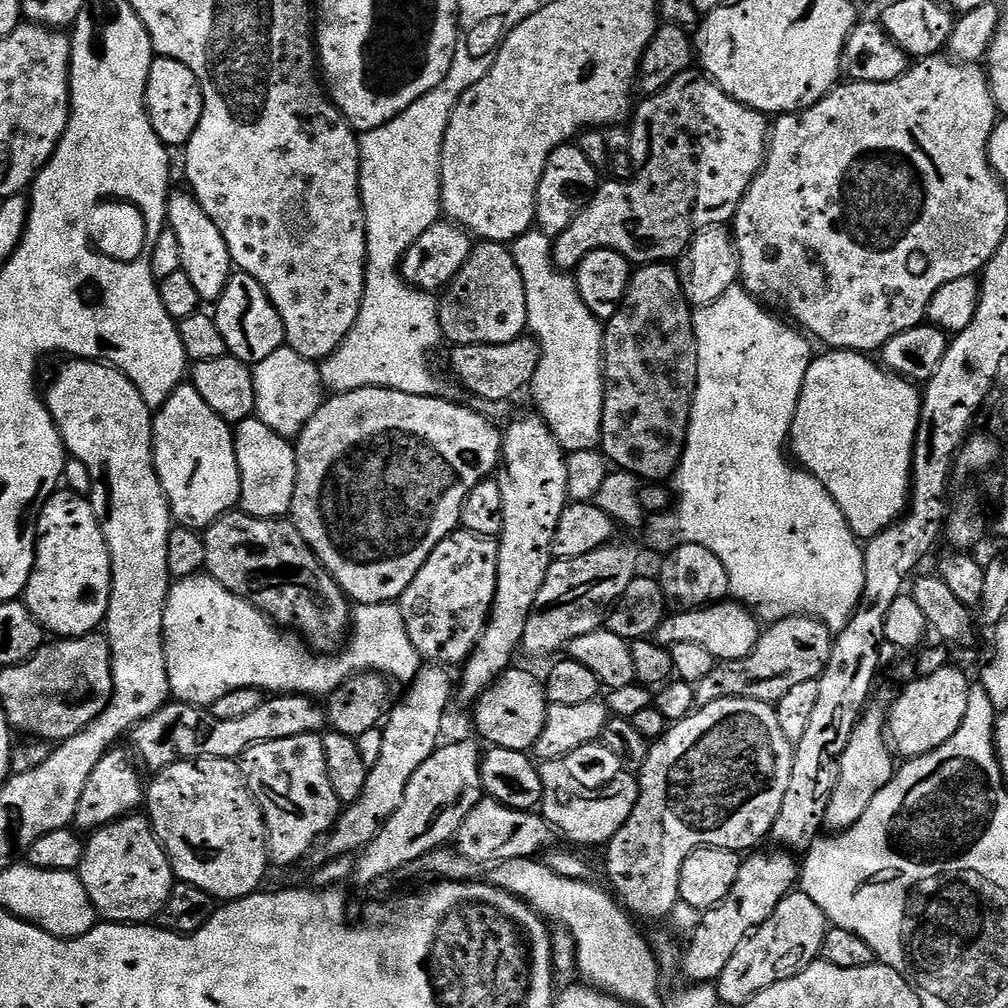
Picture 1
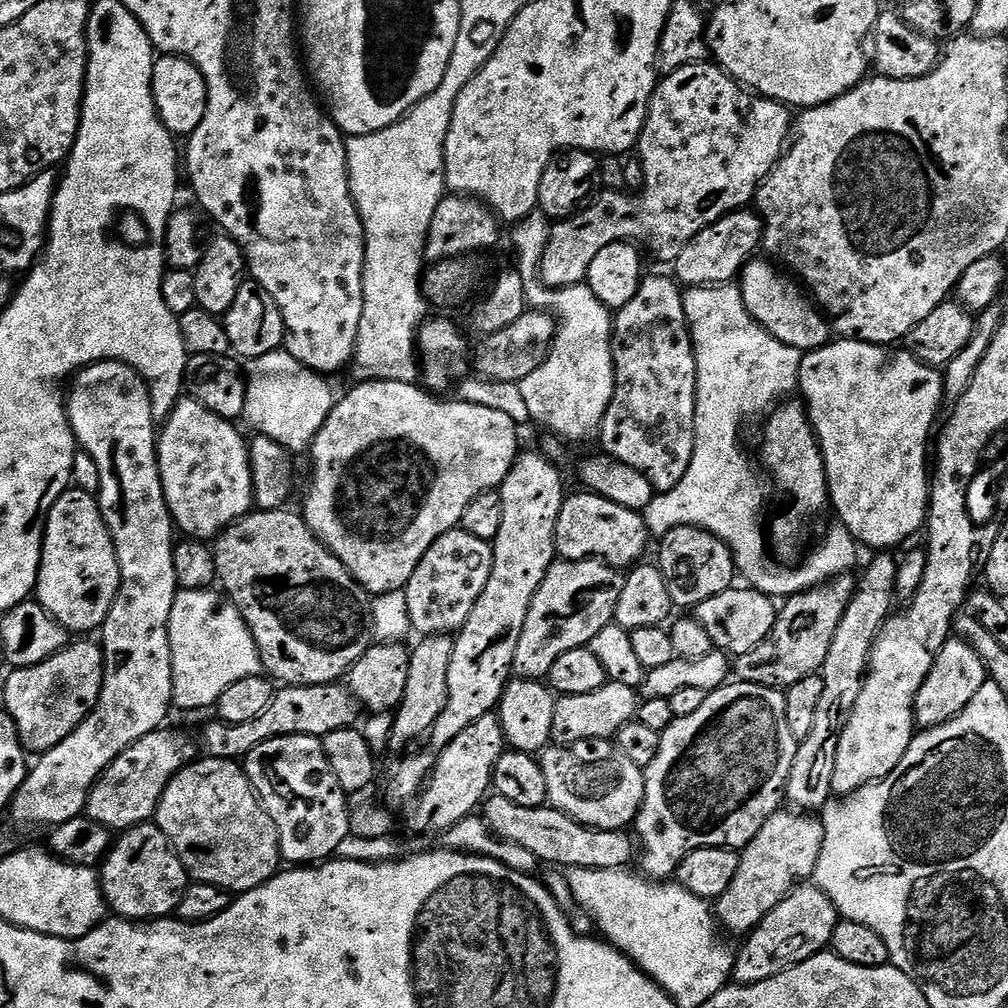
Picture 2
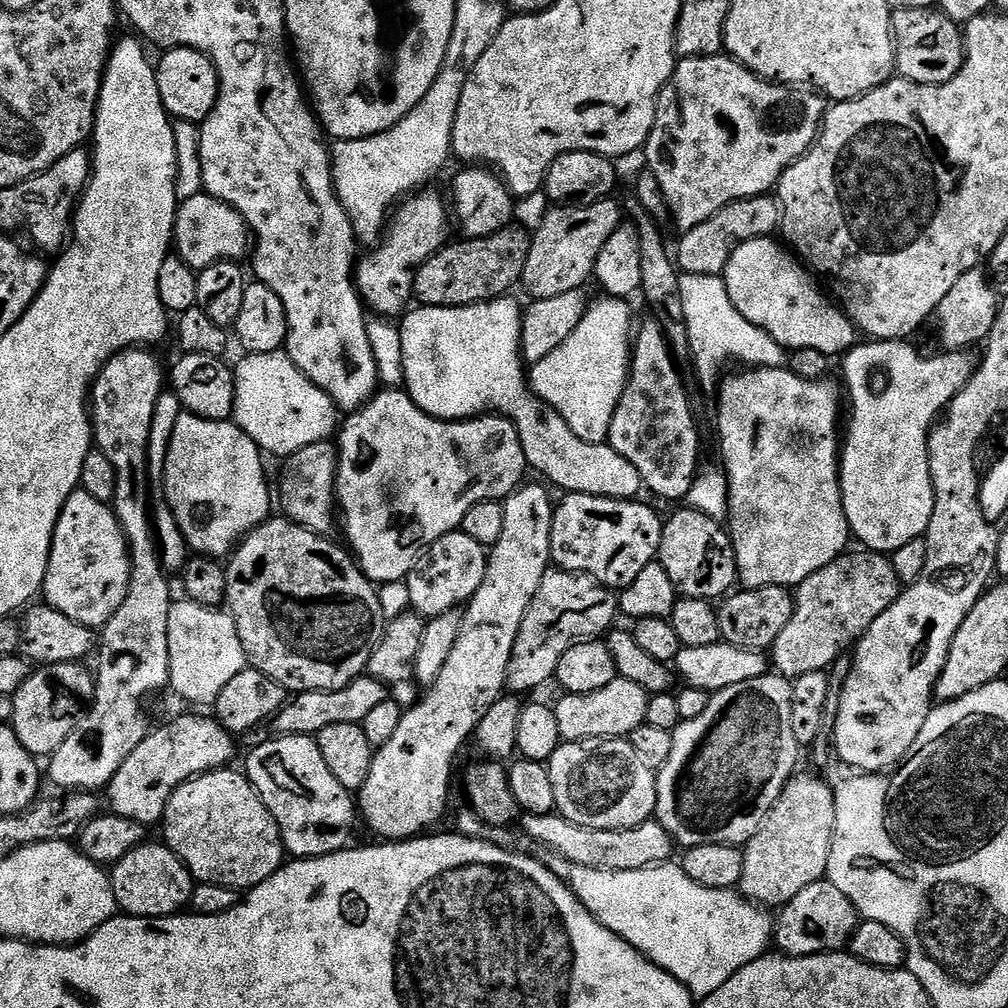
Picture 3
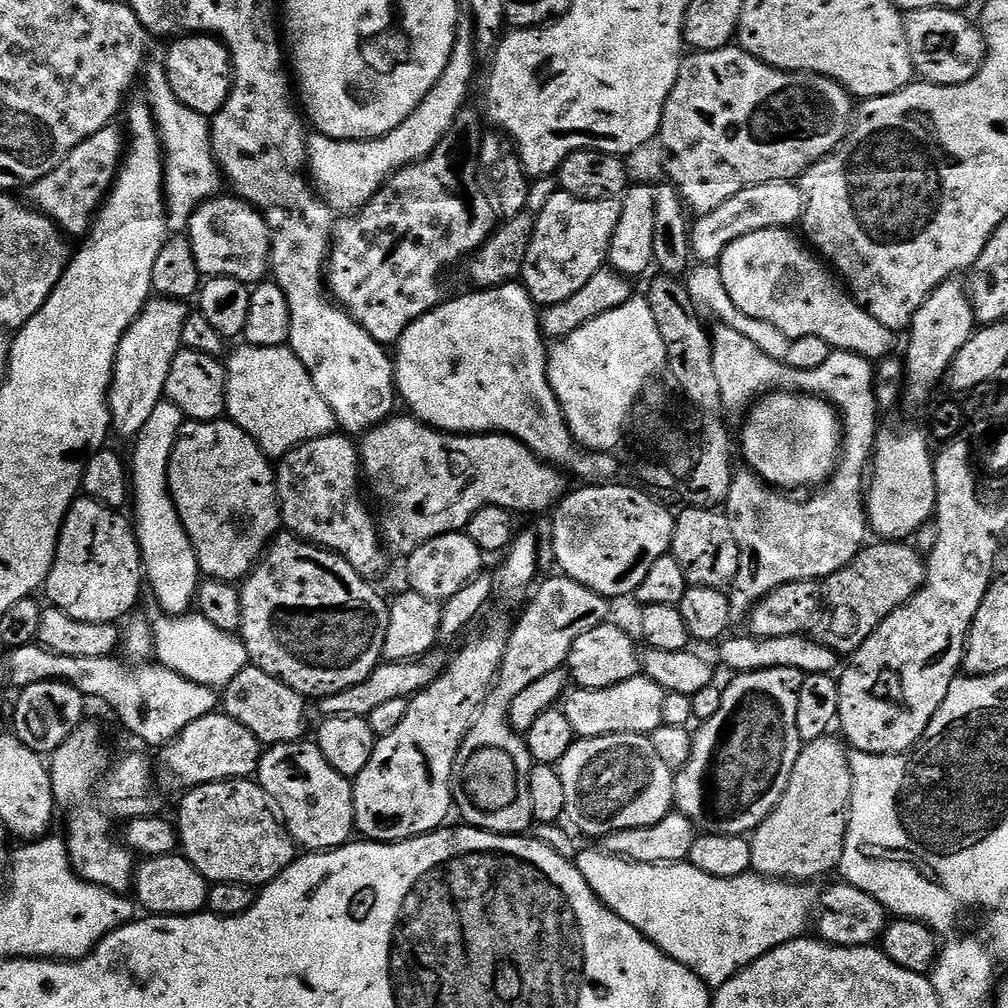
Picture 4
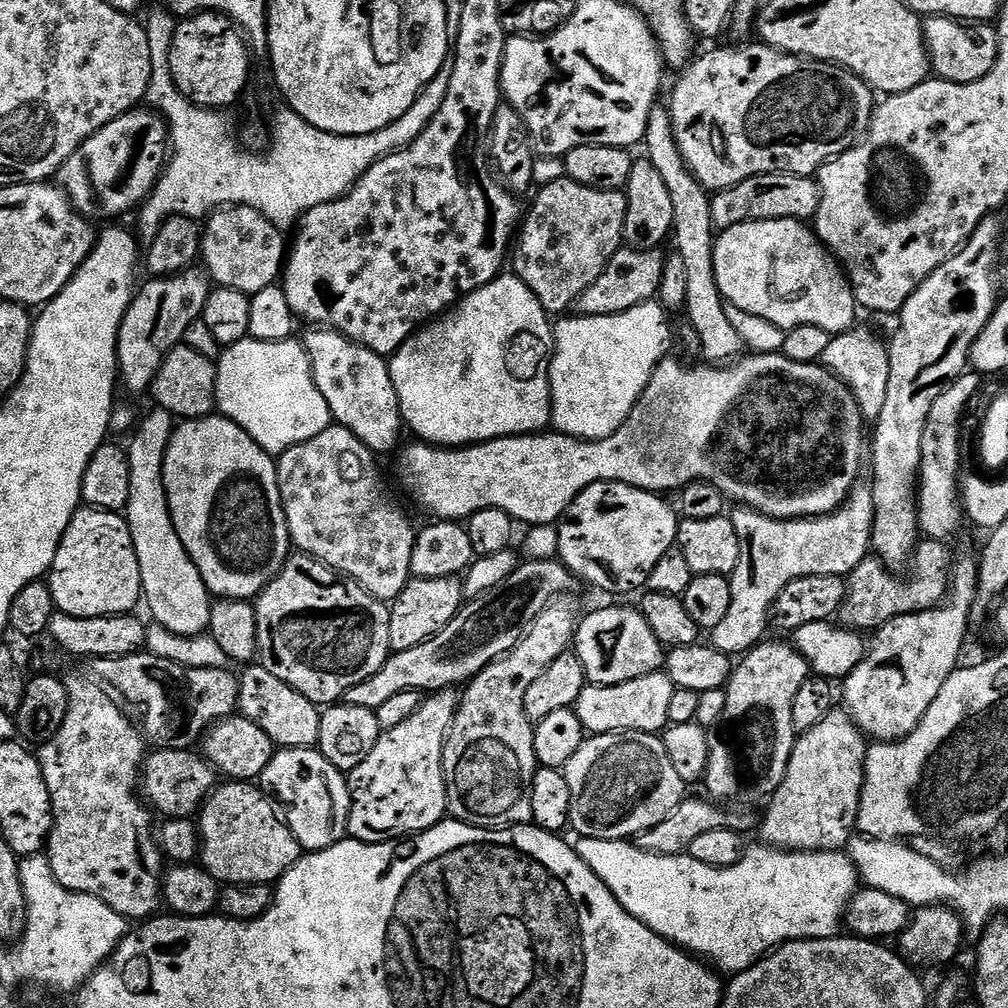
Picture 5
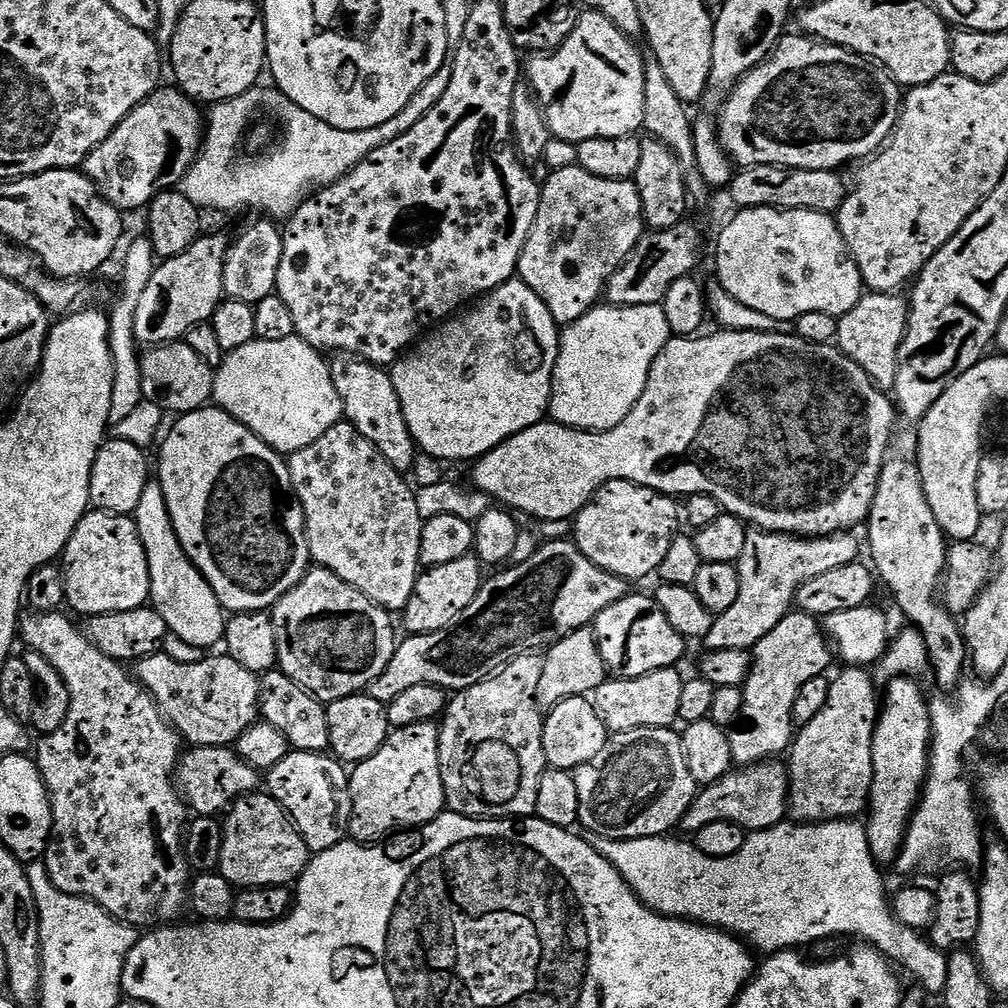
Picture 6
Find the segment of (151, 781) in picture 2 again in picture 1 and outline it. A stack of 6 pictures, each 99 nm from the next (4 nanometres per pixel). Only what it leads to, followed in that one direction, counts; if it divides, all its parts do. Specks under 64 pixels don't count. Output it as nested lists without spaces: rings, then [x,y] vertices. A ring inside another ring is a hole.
[[[117,746],[109,750],[98,762],[98,766],[94,766],[94,771],[86,782],[86,790],[82,790],[82,798],[78,798],[74,824],[81,833],[91,834],[97,828],[104,828],[116,820],[123,820],[124,817],[133,815],[139,809],[136,808],[139,804],[141,807],[145,803],[146,780],[140,777],[141,765],[137,757],[125,748]]]

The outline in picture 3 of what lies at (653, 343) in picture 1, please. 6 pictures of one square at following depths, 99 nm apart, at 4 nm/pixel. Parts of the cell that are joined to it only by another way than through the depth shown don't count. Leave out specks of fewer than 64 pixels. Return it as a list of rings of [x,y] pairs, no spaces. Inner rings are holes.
[[[647,318],[648,320],[639,321],[638,327],[634,332],[634,339],[630,344],[630,363],[628,366],[628,381],[624,384],[622,394],[618,398],[618,406],[614,410],[614,418],[610,422],[610,430],[608,431],[607,444],[613,448],[618,454],[622,454],[622,458],[626,458],[626,462],[631,462],[634,466],[634,470],[638,470],[640,475],[640,483],[645,489],[648,488],[656,496],[661,496],[664,500],[680,500],[683,501],[688,495],[690,486],[696,481],[698,475],[698,467],[696,463],[700,460],[700,432],[696,429],[696,416],[692,413],[692,404],[688,401],[688,392],[684,389],[684,380],[680,377],[678,367],[678,361],[675,356],[672,355],[672,349],[668,346],[668,340],[664,336],[664,328],[655,318]]]

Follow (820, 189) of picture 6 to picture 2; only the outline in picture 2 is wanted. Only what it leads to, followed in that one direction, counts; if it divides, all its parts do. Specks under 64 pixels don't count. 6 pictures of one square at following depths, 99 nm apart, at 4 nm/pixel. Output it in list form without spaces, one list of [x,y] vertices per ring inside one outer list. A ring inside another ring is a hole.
[[[751,207],[739,208],[736,212],[718,218],[706,230],[702,230],[678,254],[674,261],[674,276],[688,288],[708,288],[712,284],[730,284],[739,277],[744,265],[757,255],[764,236],[764,221],[759,211]]]

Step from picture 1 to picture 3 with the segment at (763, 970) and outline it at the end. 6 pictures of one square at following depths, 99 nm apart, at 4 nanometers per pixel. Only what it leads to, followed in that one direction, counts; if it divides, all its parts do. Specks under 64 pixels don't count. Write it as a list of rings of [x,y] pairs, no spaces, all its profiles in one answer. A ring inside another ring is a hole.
[[[826,878],[806,886],[802,894],[798,894],[779,909],[780,917],[774,920],[774,944],[785,956],[814,956],[818,952],[838,952],[847,949],[856,927],[860,925],[861,915],[854,902],[838,890]]]

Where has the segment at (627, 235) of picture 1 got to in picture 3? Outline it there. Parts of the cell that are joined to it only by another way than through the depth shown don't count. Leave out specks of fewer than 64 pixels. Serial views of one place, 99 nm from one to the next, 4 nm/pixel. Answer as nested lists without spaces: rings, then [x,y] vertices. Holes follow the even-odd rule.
[[[727,54],[690,56],[681,59],[677,63],[676,69],[672,72],[667,86],[661,90],[660,97],[656,100],[654,126],[648,135],[648,143],[642,149],[642,156],[648,159],[648,164],[646,164],[647,171],[652,172],[654,178],[658,178],[658,186],[660,187],[660,193],[664,196],[666,212],[670,220],[672,216],[673,222],[680,227],[679,231],[681,233],[689,232],[694,230],[694,226],[706,222],[706,218],[718,214],[718,210],[722,210],[722,206],[726,206],[730,202],[771,193],[775,189],[776,183],[779,182],[780,175],[816,143],[825,111],[826,100],[821,93],[815,90],[805,90],[800,86],[774,84],[771,80],[764,80],[761,76],[756,76],[746,66],[742,66],[737,60],[732,59]],[[609,198],[577,208],[549,207],[546,218],[542,218],[542,222],[531,233],[532,245],[522,279],[522,288],[529,292],[532,300],[570,294],[570,290],[584,288],[587,280],[593,279],[598,254],[602,254],[606,238],[610,238],[610,234],[614,234],[614,230],[622,223],[621,205],[614,201]]]

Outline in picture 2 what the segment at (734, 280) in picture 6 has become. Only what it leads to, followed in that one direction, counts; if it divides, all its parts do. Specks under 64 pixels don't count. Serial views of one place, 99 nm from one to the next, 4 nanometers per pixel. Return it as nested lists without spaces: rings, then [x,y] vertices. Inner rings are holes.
[[[764,258],[749,260],[738,277],[738,283],[742,298],[746,302],[746,310],[750,310],[755,320],[770,334],[774,334],[778,342],[786,342],[786,346],[794,346],[802,354],[813,352],[829,343],[830,325],[824,313],[809,299],[805,289],[775,263]]]

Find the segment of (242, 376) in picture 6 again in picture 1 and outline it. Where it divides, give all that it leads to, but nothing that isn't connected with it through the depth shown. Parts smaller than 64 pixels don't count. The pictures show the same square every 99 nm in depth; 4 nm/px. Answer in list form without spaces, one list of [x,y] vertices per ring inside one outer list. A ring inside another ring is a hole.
[[[287,346],[274,350],[270,358],[255,365],[252,377],[256,398],[255,419],[266,422],[270,430],[289,438],[299,437],[300,431],[307,426],[310,418],[314,418],[326,399],[317,361],[302,358],[302,354]]]

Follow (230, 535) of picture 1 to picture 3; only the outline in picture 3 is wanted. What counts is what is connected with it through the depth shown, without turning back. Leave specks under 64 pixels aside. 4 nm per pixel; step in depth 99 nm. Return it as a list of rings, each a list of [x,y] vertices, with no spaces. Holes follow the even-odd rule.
[[[269,518],[263,524],[259,524],[254,531],[249,532],[236,545],[234,551],[227,557],[227,611],[230,613],[232,619],[236,621],[238,638],[242,642],[247,663],[251,667],[257,668],[262,674],[266,674],[292,694],[297,692],[313,692],[314,690],[342,690],[342,686],[346,686],[350,682],[354,682],[359,676],[365,675],[368,663],[370,662],[370,654],[374,654],[374,650],[380,645],[380,639],[384,637],[386,617],[380,605],[377,589],[374,587],[372,581],[360,571],[360,566],[356,563],[355,559],[343,547],[340,549],[338,545],[331,544],[328,541],[329,537],[327,535],[306,530],[294,523],[293,520],[287,518],[279,519]]]

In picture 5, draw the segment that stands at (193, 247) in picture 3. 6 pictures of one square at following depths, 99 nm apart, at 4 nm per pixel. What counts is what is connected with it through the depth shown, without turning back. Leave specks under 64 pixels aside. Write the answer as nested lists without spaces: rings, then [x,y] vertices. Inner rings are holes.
[[[241,204],[219,209],[207,217],[202,228],[203,267],[219,287],[249,294],[261,292],[281,279],[286,263],[284,236],[285,233],[258,210]]]

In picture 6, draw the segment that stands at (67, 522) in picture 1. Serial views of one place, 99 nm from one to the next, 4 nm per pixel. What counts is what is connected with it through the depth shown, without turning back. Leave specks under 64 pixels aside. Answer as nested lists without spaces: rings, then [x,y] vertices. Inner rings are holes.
[[[95,510],[85,512],[74,534],[68,539],[67,546],[64,547],[63,560],[64,598],[67,607],[73,608],[71,609],[73,613],[81,612],[81,617],[87,618],[98,614],[134,610],[145,607],[149,603],[152,594],[150,566],[146,558],[146,550],[142,546],[142,538],[136,529],[136,521],[132,516],[115,516],[109,512]]]

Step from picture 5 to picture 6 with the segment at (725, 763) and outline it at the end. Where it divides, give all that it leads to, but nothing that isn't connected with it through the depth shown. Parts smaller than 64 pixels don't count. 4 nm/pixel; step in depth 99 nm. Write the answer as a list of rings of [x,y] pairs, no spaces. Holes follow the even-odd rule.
[[[793,610],[751,649],[752,668],[743,684],[744,701],[738,730],[728,732],[733,761],[737,765],[763,764],[783,757],[794,739],[794,698],[810,678],[825,675],[834,661],[834,649],[817,617]]]

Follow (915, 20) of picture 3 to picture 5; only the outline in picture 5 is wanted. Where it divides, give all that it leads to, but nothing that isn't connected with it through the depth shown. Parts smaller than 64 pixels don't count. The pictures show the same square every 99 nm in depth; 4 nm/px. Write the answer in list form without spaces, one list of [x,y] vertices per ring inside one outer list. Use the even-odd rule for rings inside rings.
[[[930,16],[923,21],[924,40],[928,43],[928,59],[930,68],[939,79],[948,80],[951,84],[969,84],[978,82],[994,70],[994,62],[998,62],[1000,53],[1000,34],[991,23],[965,22],[953,16]]]

